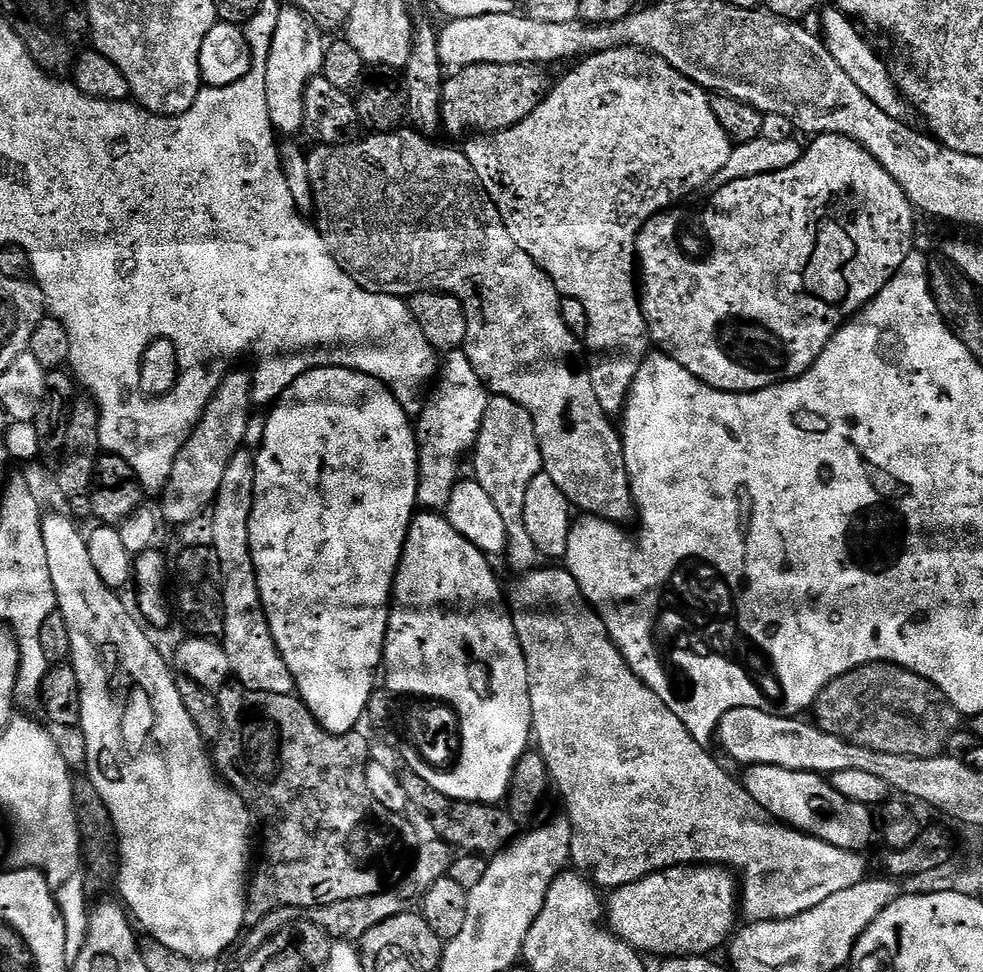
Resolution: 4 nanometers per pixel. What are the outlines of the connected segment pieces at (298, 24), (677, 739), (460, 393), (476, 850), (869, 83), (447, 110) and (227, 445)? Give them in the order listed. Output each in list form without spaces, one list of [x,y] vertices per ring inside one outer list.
[[[287,6],[280,9],[280,21],[272,36],[272,53],[266,63],[266,96],[270,102],[270,118],[277,133],[295,137],[295,132],[304,128],[309,119],[306,110],[306,92],[313,79],[324,71],[329,41],[324,40],[325,29],[317,24],[308,13]]]
[[[548,566],[552,568],[537,567],[535,570],[519,577],[520,580],[513,586],[512,592],[507,593],[506,600],[510,605],[512,621],[516,624],[516,633],[528,663],[528,677],[532,680],[532,726],[534,729],[534,744],[542,754],[546,766],[552,774],[555,787],[560,788],[560,796],[564,799],[563,811],[572,823],[572,858],[571,863],[581,873],[587,874],[592,883],[601,890],[615,890],[638,882],[655,872],[662,872],[666,868],[681,866],[723,866],[738,874],[742,881],[742,912],[749,916],[749,921],[763,922],[765,920],[793,920],[796,916],[806,914],[818,906],[822,906],[834,894],[841,890],[850,890],[854,886],[869,879],[867,855],[842,850],[838,846],[830,846],[830,842],[822,842],[818,838],[790,828],[787,824],[773,820],[761,808],[760,803],[748,793],[743,783],[732,776],[708,753],[709,749],[700,744],[685,726],[684,721],[650,686],[646,686],[638,674],[628,664],[624,653],[612,641],[608,627],[599,611],[584,597],[580,584],[574,574],[564,566]]]
[[[464,350],[447,353],[448,365],[440,372],[440,385],[424,412],[424,432],[419,433],[420,446],[420,489],[418,504],[424,510],[447,509],[456,485],[462,479],[464,455],[471,453],[480,437],[484,415],[488,409],[490,393],[484,387],[474,366]]]
[[[419,771],[416,772],[403,773],[400,776],[402,786],[408,795],[408,803],[413,809],[421,808],[428,815],[428,820],[436,831],[433,833],[451,844],[453,849],[464,854],[499,854],[516,839],[518,825],[507,807],[455,800],[439,792],[431,779],[425,778]]]
[[[835,6],[826,8],[823,9],[824,17],[820,20],[821,26],[824,27],[822,39],[824,45],[830,50],[834,62],[838,62],[838,66],[842,66],[846,74],[850,74],[850,82],[854,82],[854,86],[858,86],[858,90],[862,90],[862,94],[866,94],[866,98],[870,98],[870,102],[878,106],[878,110],[890,114],[890,118],[895,120],[907,121],[910,105],[904,93],[900,91],[897,77],[895,75],[892,77],[887,62],[868,45],[867,38],[852,25],[855,24],[853,17],[841,12]]]
[[[475,64],[453,71],[444,81],[444,98],[442,101],[442,124],[452,136],[463,132],[472,134],[491,134],[513,128],[522,122],[547,98],[550,91],[548,76],[543,67],[535,64]]]
[[[239,370],[229,372],[172,467],[172,477],[162,493],[162,516],[167,523],[169,520],[172,524],[188,524],[191,520],[198,519],[204,511],[205,515],[215,505],[218,490],[222,490],[222,478],[226,478],[226,468],[245,447],[247,427],[254,417],[252,408],[254,409],[253,373]]]

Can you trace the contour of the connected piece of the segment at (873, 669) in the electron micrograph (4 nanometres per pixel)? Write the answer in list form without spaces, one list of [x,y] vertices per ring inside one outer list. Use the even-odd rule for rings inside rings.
[[[864,664],[861,668],[847,672],[845,676],[840,676],[835,684],[829,684],[824,689],[823,695],[814,705],[814,711],[816,711],[815,723],[826,734],[834,734],[838,738],[842,738],[854,746],[862,746],[866,750],[878,750],[882,754],[894,754],[895,756],[905,756],[906,758],[934,758],[935,756],[945,755],[946,749],[952,743],[952,737],[962,728],[962,724],[960,724],[962,713],[948,701],[946,694],[942,694],[942,690],[938,690],[938,686],[934,686],[934,682],[930,682],[926,678],[922,678],[897,664]]]

